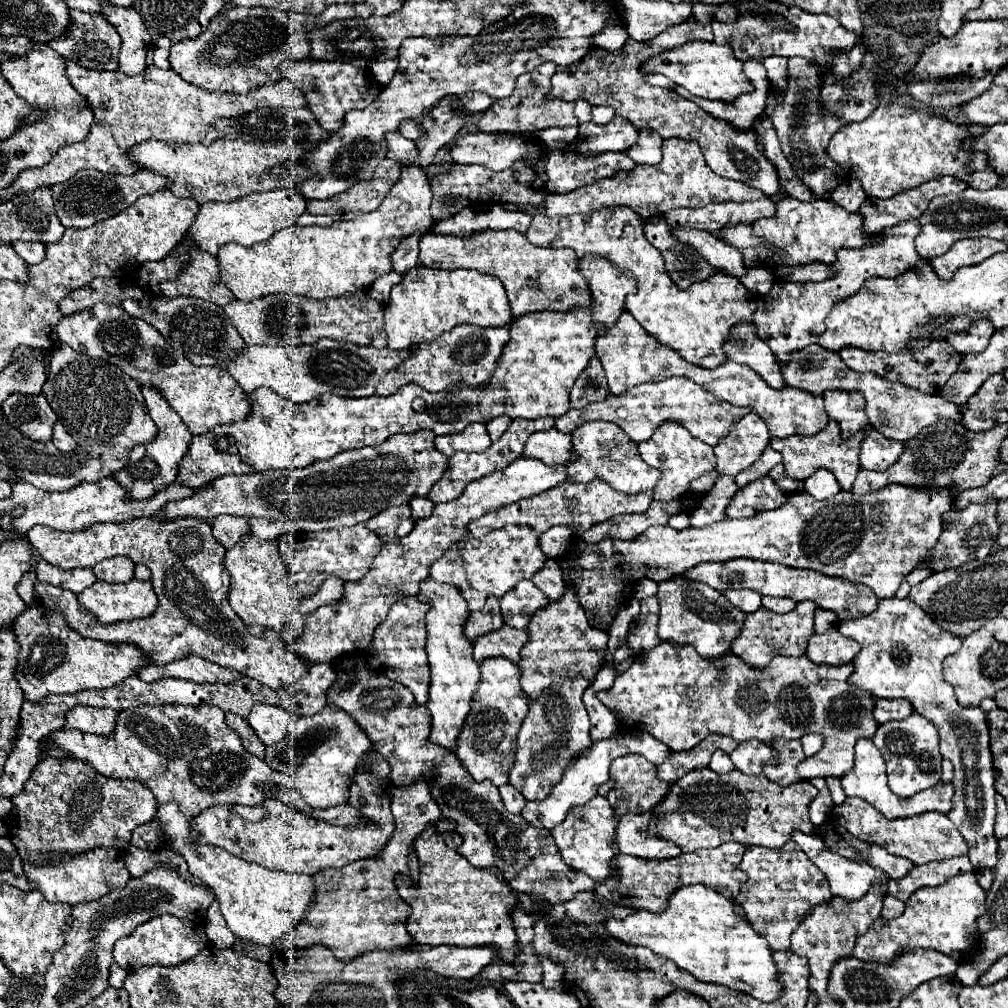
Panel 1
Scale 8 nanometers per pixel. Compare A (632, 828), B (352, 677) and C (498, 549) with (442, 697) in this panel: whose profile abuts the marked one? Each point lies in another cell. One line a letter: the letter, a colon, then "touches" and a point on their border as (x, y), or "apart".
A: apart
B: touches (429, 732)
C: touches (455, 588)

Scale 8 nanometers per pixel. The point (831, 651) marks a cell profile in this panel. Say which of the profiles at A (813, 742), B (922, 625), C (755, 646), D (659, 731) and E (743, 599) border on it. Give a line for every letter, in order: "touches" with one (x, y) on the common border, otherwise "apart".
A: apart
B: touches (852, 639)
C: touches (807, 643)
D: touches (825, 663)
E: apart

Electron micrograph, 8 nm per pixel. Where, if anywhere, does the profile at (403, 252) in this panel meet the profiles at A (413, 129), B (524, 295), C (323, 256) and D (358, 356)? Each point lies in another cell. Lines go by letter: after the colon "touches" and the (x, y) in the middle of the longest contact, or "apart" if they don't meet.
A: apart
B: touches (419, 249)
C: touches (398, 246)
D: apart

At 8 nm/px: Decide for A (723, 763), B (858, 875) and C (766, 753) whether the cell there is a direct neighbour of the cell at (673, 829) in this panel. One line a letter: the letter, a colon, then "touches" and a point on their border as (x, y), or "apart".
A: touches (719, 773)
B: touches (800, 831)
C: touches (746, 774)

